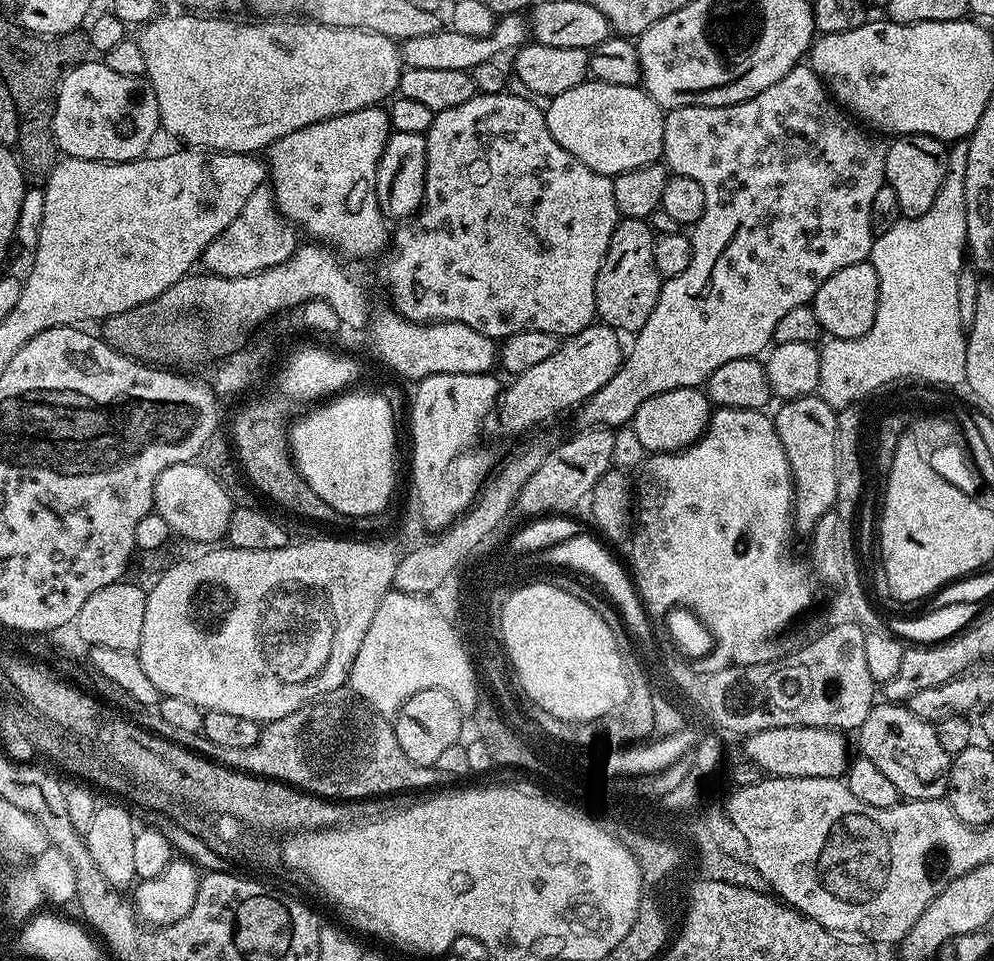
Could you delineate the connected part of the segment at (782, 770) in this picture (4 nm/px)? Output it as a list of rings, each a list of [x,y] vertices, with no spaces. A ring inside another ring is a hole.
[[[778,726],[761,732],[749,732],[743,737],[743,755],[768,776],[782,778],[840,778],[850,763],[848,744],[839,731],[831,728]]]

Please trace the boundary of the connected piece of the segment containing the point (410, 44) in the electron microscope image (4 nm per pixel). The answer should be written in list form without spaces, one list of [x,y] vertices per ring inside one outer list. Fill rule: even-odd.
[[[523,15],[500,16],[489,36],[474,38],[451,30],[441,30],[434,34],[422,34],[420,38],[410,38],[399,45],[401,57],[410,68],[418,70],[462,70],[471,72],[474,66],[500,58],[503,52],[515,53],[530,40],[530,24]]]

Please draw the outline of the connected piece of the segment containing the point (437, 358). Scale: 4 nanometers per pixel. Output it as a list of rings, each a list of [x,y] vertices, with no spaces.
[[[395,310],[381,316],[373,315],[367,325],[368,344],[372,352],[392,372],[404,380],[419,382],[434,374],[491,373],[498,364],[498,344],[495,339],[462,322],[437,320],[419,324],[407,320]]]

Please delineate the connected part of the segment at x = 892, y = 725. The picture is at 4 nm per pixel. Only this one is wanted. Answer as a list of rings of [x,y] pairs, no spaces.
[[[880,702],[866,714],[866,720],[860,729],[857,729],[856,736],[860,744],[861,755],[870,758],[890,782],[901,794],[901,797],[910,800],[938,800],[947,793],[948,779],[951,778],[951,766],[953,757],[946,750],[942,750],[942,742],[938,742],[938,734],[935,727],[929,721],[918,718],[900,702]]]

